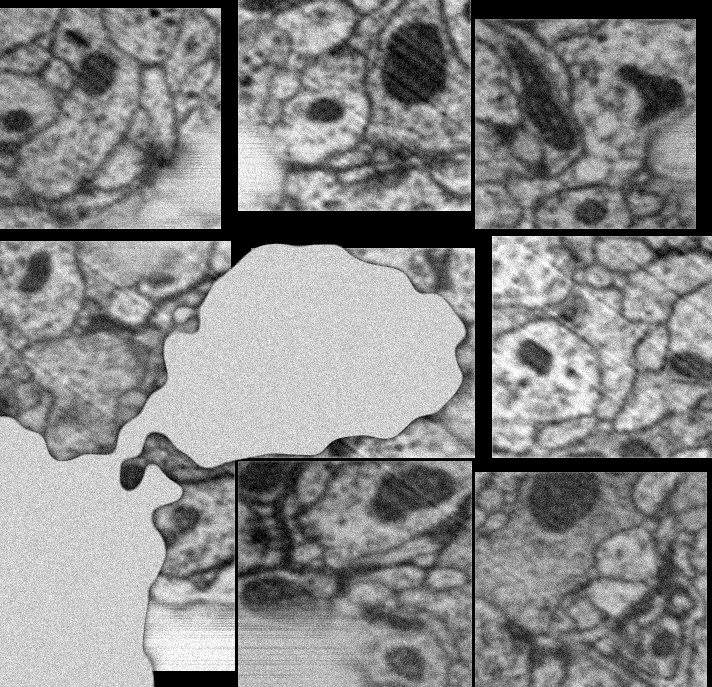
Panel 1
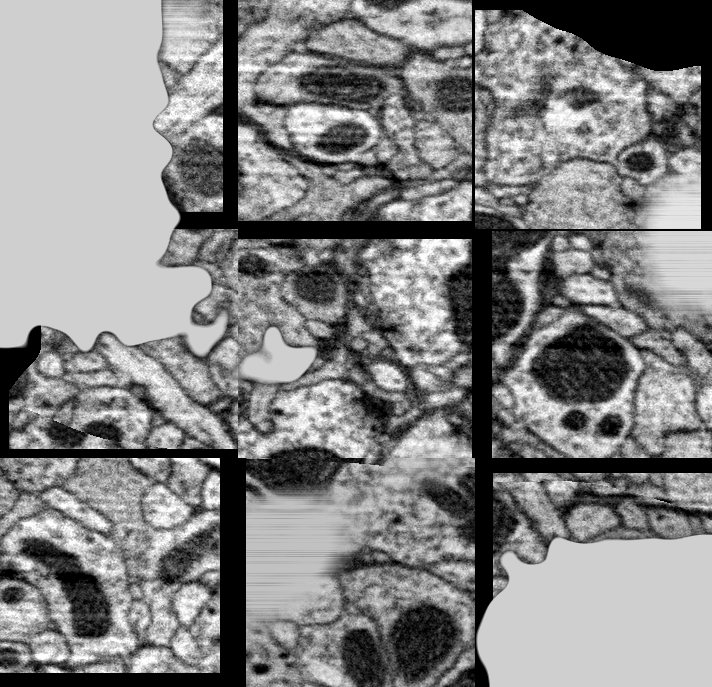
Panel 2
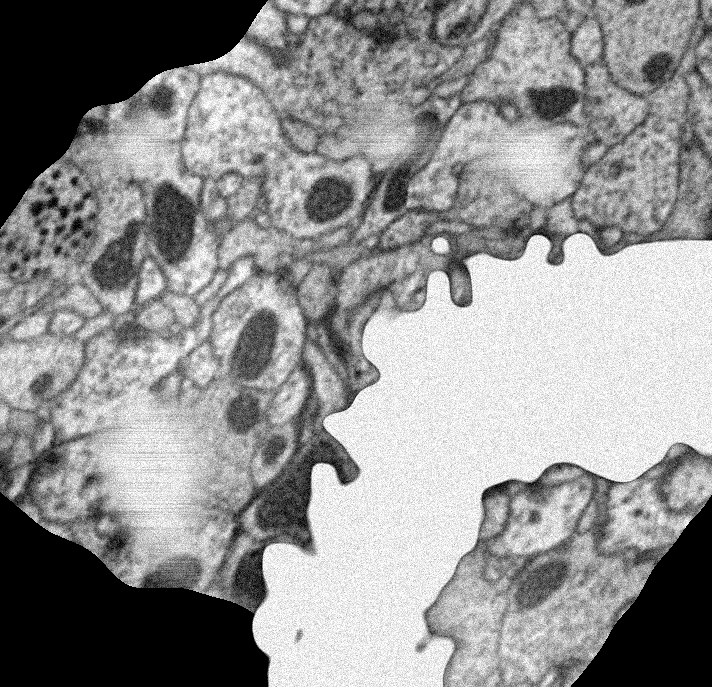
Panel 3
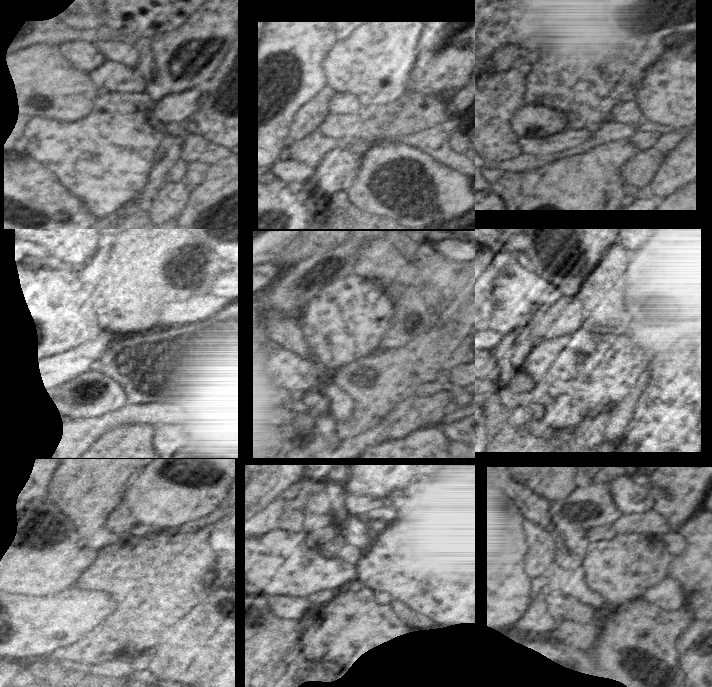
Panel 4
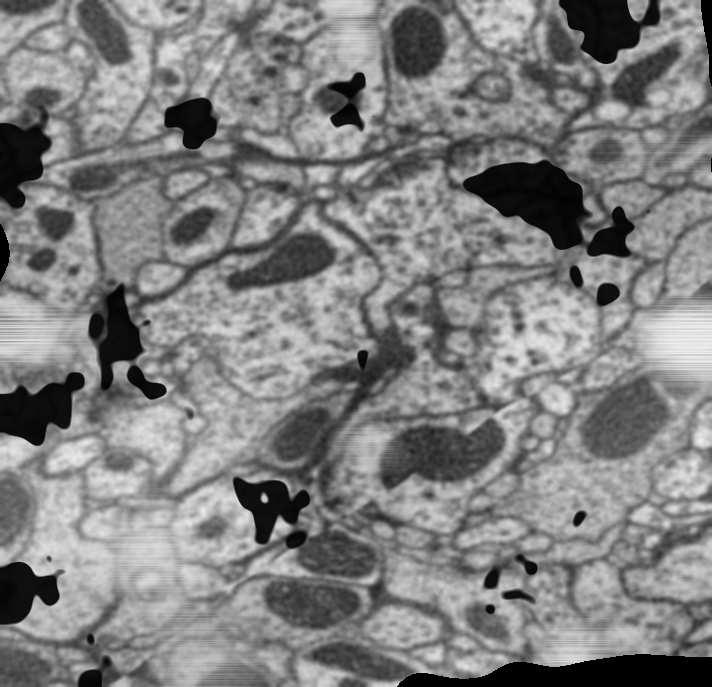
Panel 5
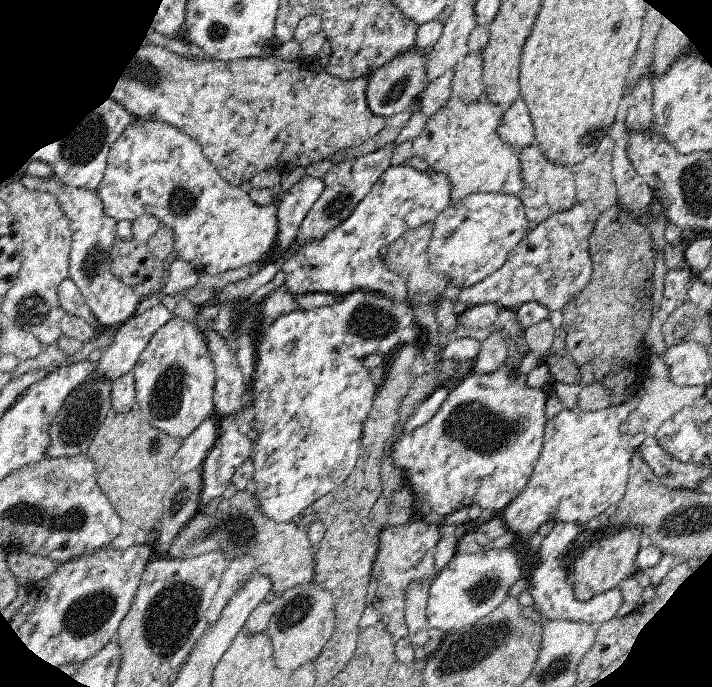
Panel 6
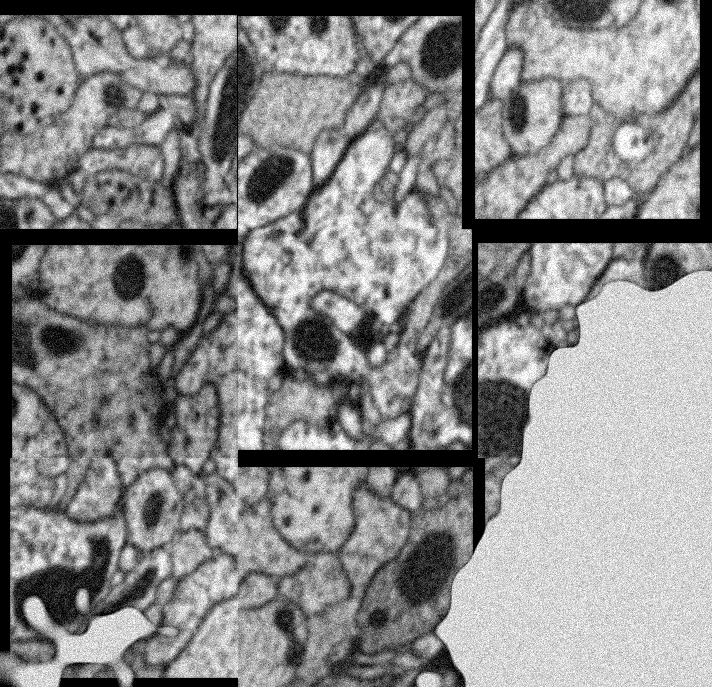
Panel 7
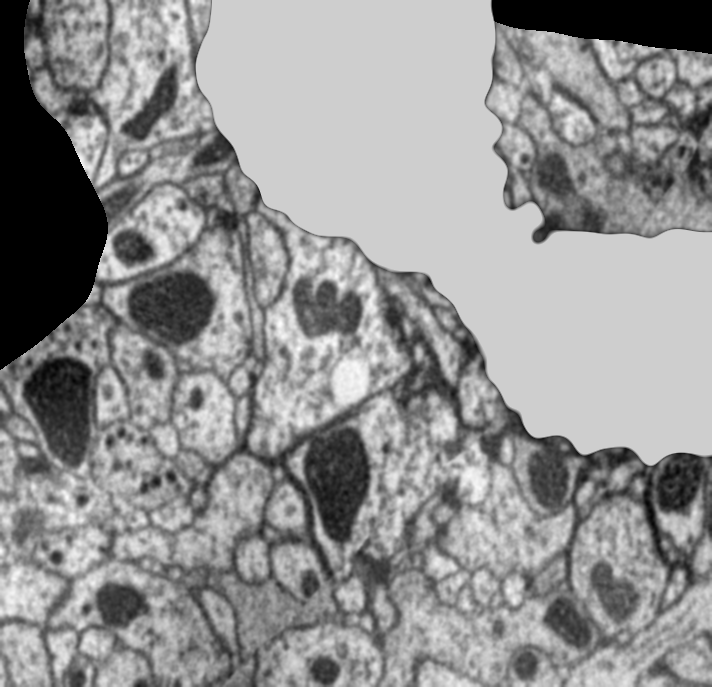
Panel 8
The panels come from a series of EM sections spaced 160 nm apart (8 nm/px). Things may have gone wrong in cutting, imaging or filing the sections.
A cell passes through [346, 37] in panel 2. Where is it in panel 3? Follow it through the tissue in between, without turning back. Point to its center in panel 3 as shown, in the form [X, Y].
[704, 476]

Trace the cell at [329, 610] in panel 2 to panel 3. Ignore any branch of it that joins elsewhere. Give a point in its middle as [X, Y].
[232, 126]

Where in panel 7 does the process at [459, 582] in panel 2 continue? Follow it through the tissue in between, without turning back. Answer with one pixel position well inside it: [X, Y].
[191, 443]

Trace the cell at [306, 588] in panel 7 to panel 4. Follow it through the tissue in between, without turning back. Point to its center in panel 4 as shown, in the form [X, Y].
[602, 293]

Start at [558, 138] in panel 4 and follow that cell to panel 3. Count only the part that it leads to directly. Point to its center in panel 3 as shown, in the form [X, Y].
[501, 4]

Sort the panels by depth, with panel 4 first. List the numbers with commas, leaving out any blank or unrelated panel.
4, 3, 6, 7, 5, 1, 8, 2

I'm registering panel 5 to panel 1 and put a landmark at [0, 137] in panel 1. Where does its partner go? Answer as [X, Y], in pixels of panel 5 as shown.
[24, 117]

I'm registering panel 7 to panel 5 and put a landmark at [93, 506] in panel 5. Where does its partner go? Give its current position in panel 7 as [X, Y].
[565, 81]

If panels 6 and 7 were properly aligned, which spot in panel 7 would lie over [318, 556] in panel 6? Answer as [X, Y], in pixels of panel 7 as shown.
[484, 179]

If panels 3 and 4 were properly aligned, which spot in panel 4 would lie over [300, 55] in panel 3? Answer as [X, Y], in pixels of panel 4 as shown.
[473, 59]

